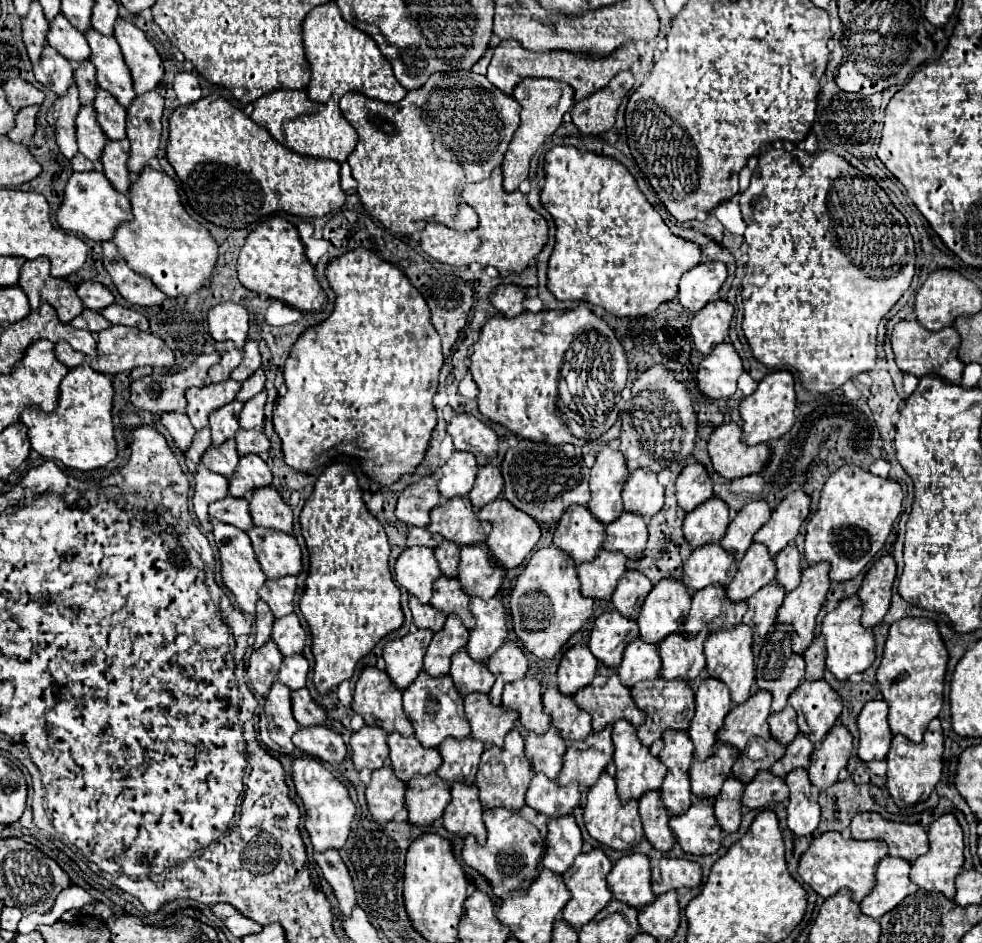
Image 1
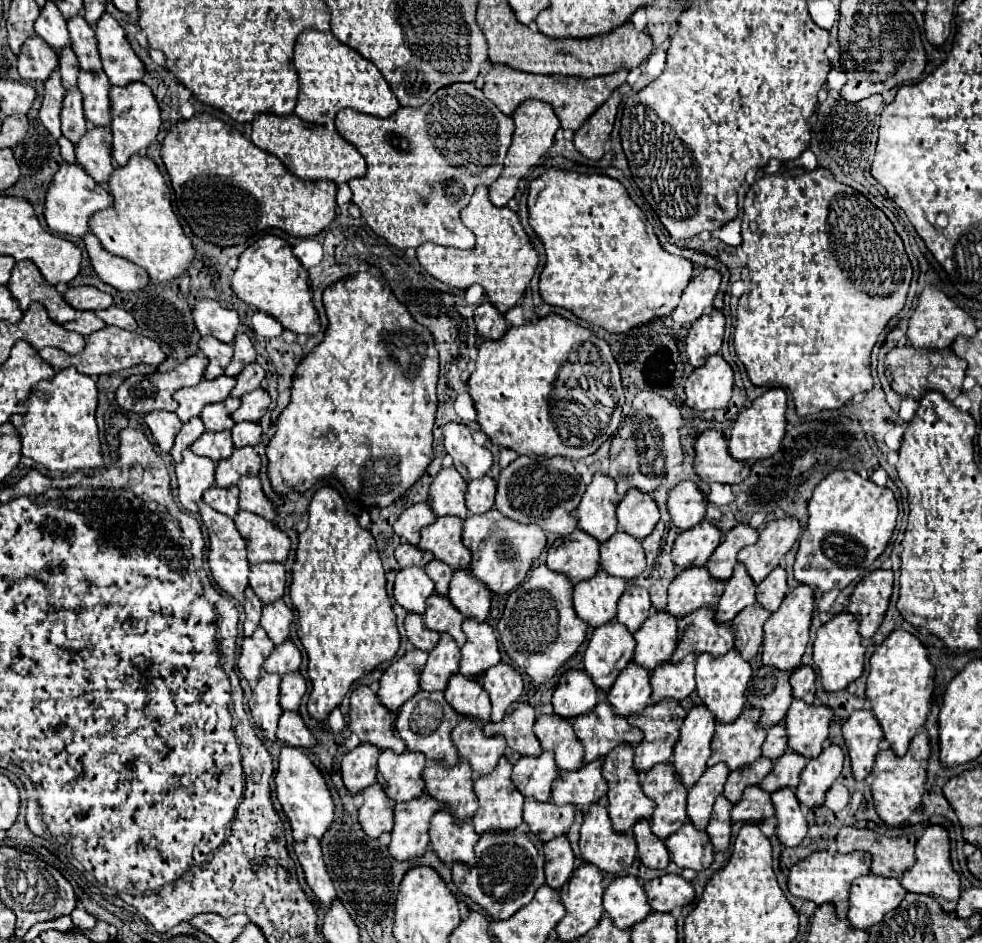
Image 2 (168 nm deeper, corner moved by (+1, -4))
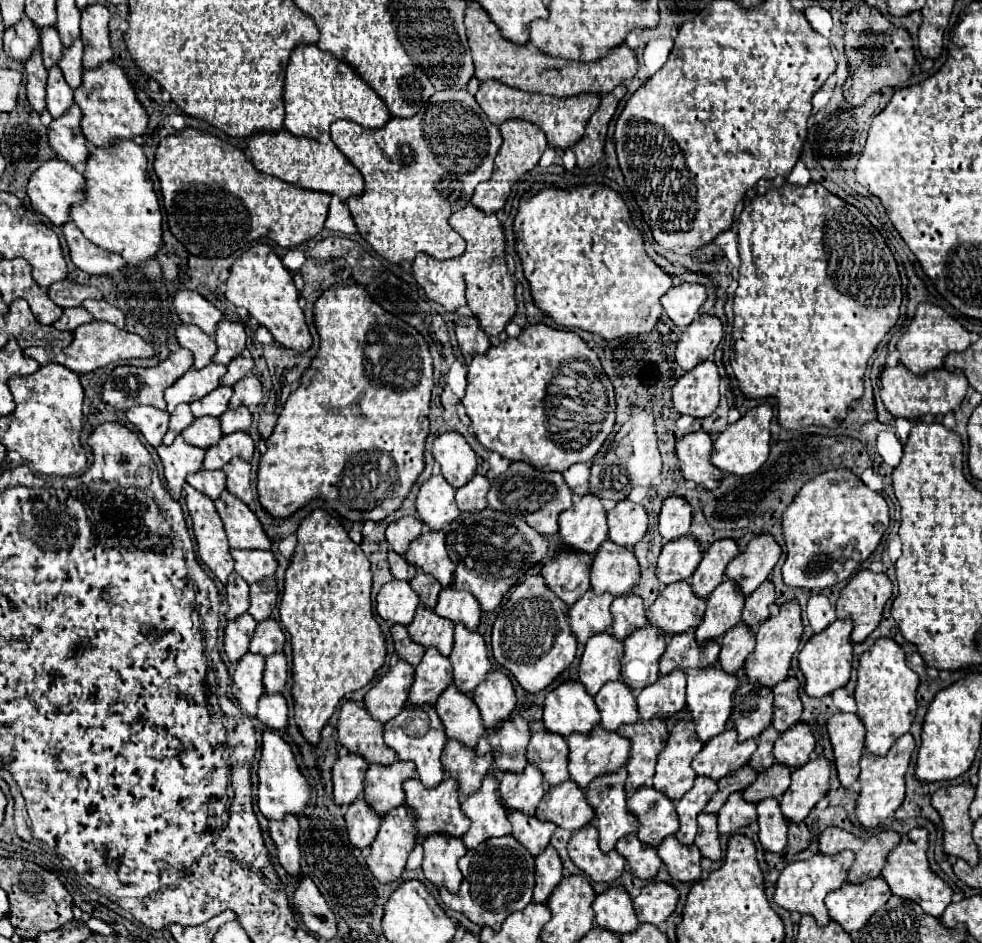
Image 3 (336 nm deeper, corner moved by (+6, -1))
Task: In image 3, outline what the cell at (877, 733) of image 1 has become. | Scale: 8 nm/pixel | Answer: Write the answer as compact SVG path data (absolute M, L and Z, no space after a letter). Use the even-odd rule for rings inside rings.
M835 714L827 722L833 746L835 768L843 788L849 788L859 774L859 758L865 748L865 728L855 714Z

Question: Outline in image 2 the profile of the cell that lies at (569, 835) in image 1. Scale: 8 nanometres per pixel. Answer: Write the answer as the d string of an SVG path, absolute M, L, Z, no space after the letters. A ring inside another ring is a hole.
M558 835L544 845L546 885L560 889L574 871L574 853L566 835Z

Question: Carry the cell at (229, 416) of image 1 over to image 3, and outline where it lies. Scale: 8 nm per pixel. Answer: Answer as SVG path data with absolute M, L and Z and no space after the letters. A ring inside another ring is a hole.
M217 386L217 390L209 392L207 396L203 396L201 400L195 400L191 404L191 412L195 418L201 416L221 416L225 412L225 408L229 408L229 398L233 394L233 388L229 386Z

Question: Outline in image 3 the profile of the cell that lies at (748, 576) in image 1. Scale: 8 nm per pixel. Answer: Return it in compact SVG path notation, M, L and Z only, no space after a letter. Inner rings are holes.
M721 582L721 586L717 586L707 598L705 618L695 632L697 644L703 648L705 642L717 640L729 628L739 624L743 602L745 596L741 594L741 590L737 590L737 586L733 586L733 582Z

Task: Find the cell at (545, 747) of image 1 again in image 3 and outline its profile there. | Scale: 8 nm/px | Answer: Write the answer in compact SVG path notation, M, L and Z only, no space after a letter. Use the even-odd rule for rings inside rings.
M527 766L521 774L505 774L499 784L499 796L509 810L519 810L527 816L535 816L535 808L545 794L541 784L541 772L537 766Z

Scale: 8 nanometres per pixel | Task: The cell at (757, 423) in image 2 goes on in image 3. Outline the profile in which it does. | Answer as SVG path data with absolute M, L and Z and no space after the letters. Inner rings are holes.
M761 404L753 410L749 410L739 422L729 424L727 430L723 430L715 444L713 444L713 452L711 452L711 464L715 468L719 468L721 472L727 472L731 476L747 476L757 472L767 456L769 456L769 444L771 444L771 434L769 434L769 424L771 424L771 406L769 404Z

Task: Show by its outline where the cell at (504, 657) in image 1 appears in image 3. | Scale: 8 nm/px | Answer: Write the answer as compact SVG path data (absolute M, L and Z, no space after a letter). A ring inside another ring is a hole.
M491 670L489 678L473 692L483 724L487 730L501 726L515 708L515 692L509 676L503 670Z

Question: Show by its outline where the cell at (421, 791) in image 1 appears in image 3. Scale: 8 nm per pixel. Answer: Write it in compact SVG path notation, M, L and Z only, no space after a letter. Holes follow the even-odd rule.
M399 806L393 814L383 818L379 834L371 844L371 854L365 860L373 878L381 884L395 882L401 876L413 846L413 822L409 822L409 810Z

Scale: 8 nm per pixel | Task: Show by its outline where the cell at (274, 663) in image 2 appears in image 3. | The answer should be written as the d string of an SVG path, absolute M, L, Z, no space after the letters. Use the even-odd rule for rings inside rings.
M267 618L265 622L257 624L251 636L249 650L253 650L253 654L269 656L275 652L283 652L283 644L285 644L285 634L281 632L279 624L273 618Z

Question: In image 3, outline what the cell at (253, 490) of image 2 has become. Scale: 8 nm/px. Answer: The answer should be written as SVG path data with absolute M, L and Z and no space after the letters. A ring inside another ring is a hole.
M233 458L225 468L225 472L227 472L227 490L235 494L239 500L243 500L245 504L249 504L253 500L251 464L243 458Z

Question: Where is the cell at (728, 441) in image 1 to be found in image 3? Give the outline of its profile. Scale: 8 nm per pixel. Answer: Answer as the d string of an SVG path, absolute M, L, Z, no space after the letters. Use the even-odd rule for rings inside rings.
M691 432L677 440L675 452L679 458L679 470L685 480L693 480L705 490L715 490L721 482L721 472L709 462L711 438L705 432Z

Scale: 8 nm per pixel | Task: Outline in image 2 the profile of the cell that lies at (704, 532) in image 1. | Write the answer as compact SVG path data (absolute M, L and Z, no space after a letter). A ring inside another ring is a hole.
M700 521L692 529L682 531L672 549L672 561L676 567L686 569L694 565L706 565L708 557L714 553L722 539L722 531L710 523L710 521Z

